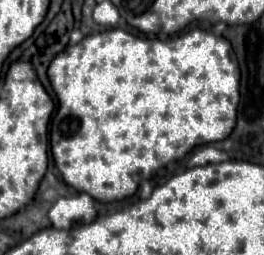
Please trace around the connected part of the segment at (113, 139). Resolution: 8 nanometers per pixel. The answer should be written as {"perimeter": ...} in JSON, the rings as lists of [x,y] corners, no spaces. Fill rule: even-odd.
{"perimeter":[[[121,28],[103,30],[85,36],[75,46],[67,46],[53,58],[47,74],[59,102],[49,128],[55,166],[71,188],[101,202],[123,200],[135,194],[137,186],[159,168],[183,158],[195,146],[225,140],[235,126],[238,64],[231,58],[229,40],[201,28],[165,40],[140,38]]]}

